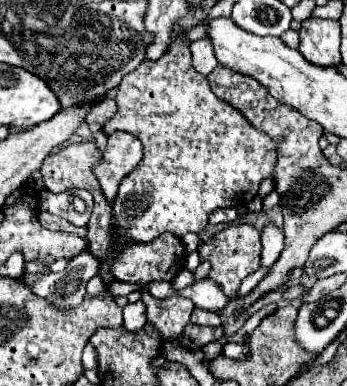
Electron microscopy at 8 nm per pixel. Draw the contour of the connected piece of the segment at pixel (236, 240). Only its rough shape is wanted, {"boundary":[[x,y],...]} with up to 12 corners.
{"boundary":[[231,225],[199,247],[209,279],[235,297],[259,269],[259,231]]}

